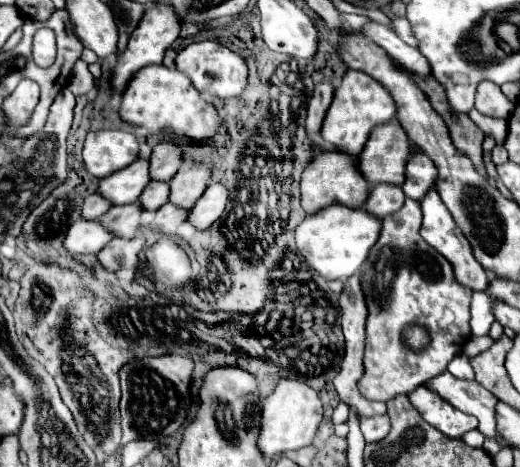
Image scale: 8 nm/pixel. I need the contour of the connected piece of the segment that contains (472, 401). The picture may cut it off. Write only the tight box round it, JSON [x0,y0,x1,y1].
[424,371,504,443]

